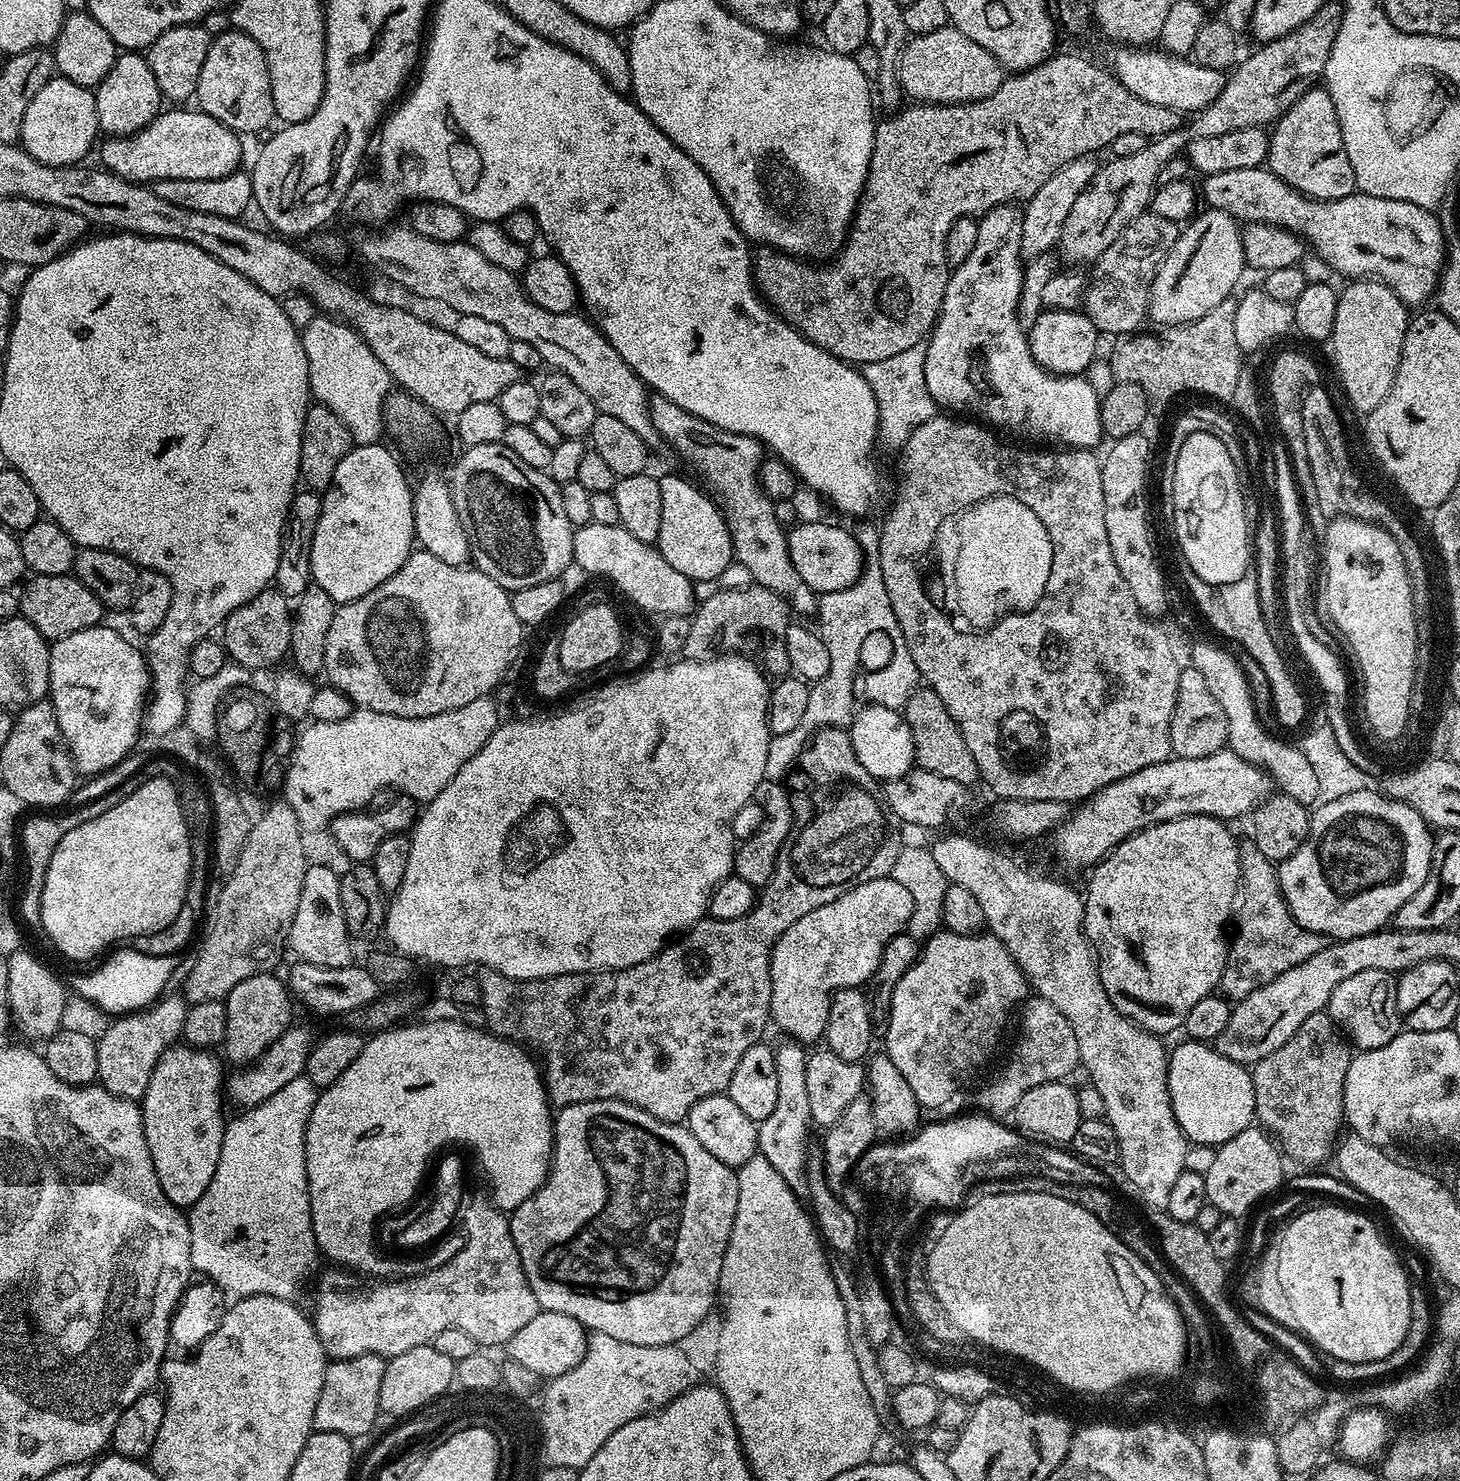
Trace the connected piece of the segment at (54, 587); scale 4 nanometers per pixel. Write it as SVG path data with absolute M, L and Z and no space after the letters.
M33 575L31 579L24 592L19 593L20 615L29 620L44 635L45 640L61 640L63 636L69 636L78 630L97 627L103 621L100 620L106 615L103 602L90 594L90 590L86 590L86 586L82 586L82 582L75 575Z

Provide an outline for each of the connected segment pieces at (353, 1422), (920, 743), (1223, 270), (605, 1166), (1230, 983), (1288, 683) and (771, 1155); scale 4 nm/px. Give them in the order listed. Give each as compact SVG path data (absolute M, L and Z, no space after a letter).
M374 1354L332 1360L324 1369L322 1394L318 1394L318 1406L314 1406L313 1429L349 1438L366 1435L375 1426L376 1416L381 1415L380 1390L385 1363L385 1357Z
M918 687L905 702L902 713L913 735L915 763L919 767L925 768L930 774L939 774L942 778L950 778L950 782L965 786L972 786L978 780L980 768L974 762L974 754L970 754L966 746L966 738L962 738L962 730L958 730L954 718L950 718L950 710L942 706L942 698L938 698L932 688Z
M1199 216L1189 219L1183 225L1179 238L1170 246L1170 254L1158 266L1158 274L1154 278L1154 286L1148 299L1147 319L1160 324L1164 328L1174 328L1177 324L1189 324L1202 314L1210 314L1218 302L1229 299L1232 291L1241 283L1245 275L1246 265L1240 258L1240 252L1196 252L1196 240L1200 240L1200 232L1204 232L1204 220Z
M595 1100L594 1102L578 1102L567 1104L555 1113L552 1126L552 1163L548 1169L548 1178L543 1186L522 1206L511 1213L508 1225L514 1238L514 1246L518 1250L518 1258L524 1267L526 1278L530 1282L530 1290L534 1290L534 1298L546 1312L570 1314L589 1333L610 1334L610 1338L618 1338L618 1342L630 1342L634 1346L666 1346L679 1345L708 1316L712 1303L717 1303L720 1286L722 1258L726 1254L726 1246L730 1238L730 1230L734 1226L734 1218L738 1214L738 1178L733 1169L727 1168L684 1124L671 1124L654 1118L654 1114L646 1114L638 1106L621 1100Z
M1248 842L1248 845L1245 843L1240 849L1240 887L1242 903L1239 905L1238 915L1234 920L1236 936L1234 932L1228 945L1228 961L1224 967L1219 987L1219 991L1232 1002L1245 1000L1247 996L1254 994L1254 990L1266 986L1266 982L1274 982L1278 974L1286 974L1286 970L1291 970L1292 967L1306 962L1306 958L1314 958L1314 954L1318 954L1318 950L1322 950L1326 943L1325 937L1320 933L1298 926L1298 922L1286 906L1284 895L1280 893L1277 865L1268 860L1266 854L1262 854L1262 850L1258 850L1252 842Z
M1254 570L1242 574L1238 582L1226 582L1219 585L1222 606L1226 610L1230 626L1234 630L1235 643L1244 647L1244 652L1260 667L1268 688L1272 691L1272 708L1276 711L1276 720L1284 728L1296 728L1304 720L1308 712L1308 704L1300 693L1301 686L1295 676L1292 676L1282 662L1273 639L1270 638L1266 626L1266 619L1262 616L1262 605L1259 601L1259 576Z
M784 1042L788 1044L775 1045L774 1067L778 1070L778 1103L774 1105L770 1118L759 1121L756 1130L756 1146L759 1155L766 1158L766 1162L770 1162L770 1166L774 1166L774 1170L778 1170L778 1174L782 1174L782 1178L792 1187L793 1192L800 1194L806 1188L806 1173L808 1170L808 1161L810 1153L808 1153L808 1128L813 1127L812 1115L810 1114L810 1098L806 1095L806 1055L805 1045L799 1042Z

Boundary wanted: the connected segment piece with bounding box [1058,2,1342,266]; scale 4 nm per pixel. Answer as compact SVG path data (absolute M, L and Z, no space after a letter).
M1330 2L1314 14L1298 30L1277 40L1269 40L1259 45L1257 52L1241 59L1227 73L1224 89L1210 106L1195 113L1192 120L1178 130L1165 136L1157 136L1138 154L1126 154L1109 159L1109 164L1097 171L1096 177L1078 194L1078 202L1066 214L1066 222L1060 231L1058 252L1065 256L1072 266L1091 265L1114 243L1142 213L1149 211L1152 193L1161 179L1160 168L1164 168L1176 156L1176 151L1187 149L1194 138L1218 138L1234 130L1247 128L1267 129L1275 125L1282 113L1321 79L1324 60L1332 49L1336 31L1340 25L1341 5Z

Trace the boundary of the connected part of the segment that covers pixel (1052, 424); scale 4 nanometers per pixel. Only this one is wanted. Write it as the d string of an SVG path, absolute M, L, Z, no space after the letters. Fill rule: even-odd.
M1015 203L999 204L996 208L990 209L979 217L978 242L974 242L974 250L970 250L970 258L966 258L966 262L957 264L951 269L944 301L940 307L940 315L937 316L936 324L932 327L931 333L926 340L926 387L933 396L933 401L941 409L952 410L948 408L961 408L961 410L964 411L961 413L971 414L973 417L979 418L981 421L987 422L989 425L995 426L997 429L1009 428L1012 432L1025 432L1028 436L1041 436L1044 440L1057 440L1057 442L1060 443L1057 445L1060 446L1092 450L1097 447L1095 444L1098 443L1099 440L1102 440L1102 437L1104 436L1104 431L1100 425L1100 396L1097 393L1096 386L1092 385L1083 375L1055 376L1054 373L1047 372L1047 370L1034 358L1034 354L1030 354L1028 333L1024 327L1020 325L1020 315L1016 313L1020 295L1022 294L1022 284L1024 282L1024 264L1022 263L1020 254L1023 221L1023 207L1017 206Z

